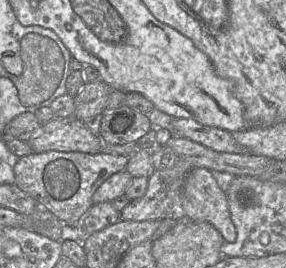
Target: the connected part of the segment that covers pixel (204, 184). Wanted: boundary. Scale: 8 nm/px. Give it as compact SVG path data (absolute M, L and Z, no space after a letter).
M202 167L190 170L182 191L182 206L187 219L209 222L221 232L225 241L232 243L236 240L237 232L230 216L224 185L213 177L210 170Z

